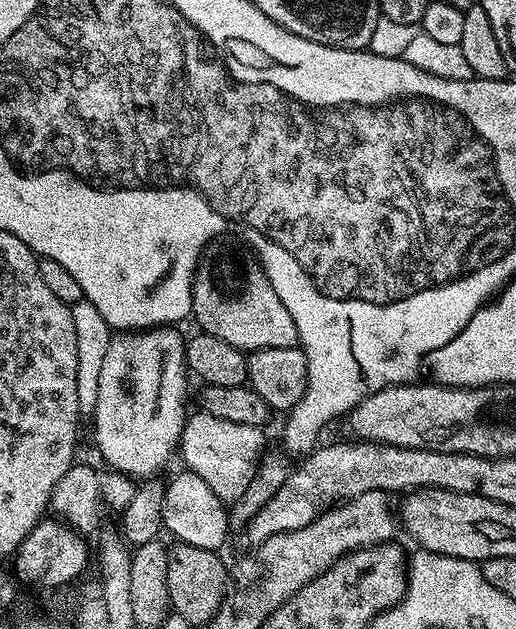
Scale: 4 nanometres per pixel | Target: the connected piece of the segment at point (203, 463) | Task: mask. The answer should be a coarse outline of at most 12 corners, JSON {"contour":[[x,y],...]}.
{"contour":[[198,412],[184,469],[232,504],[257,472],[265,432]]}

